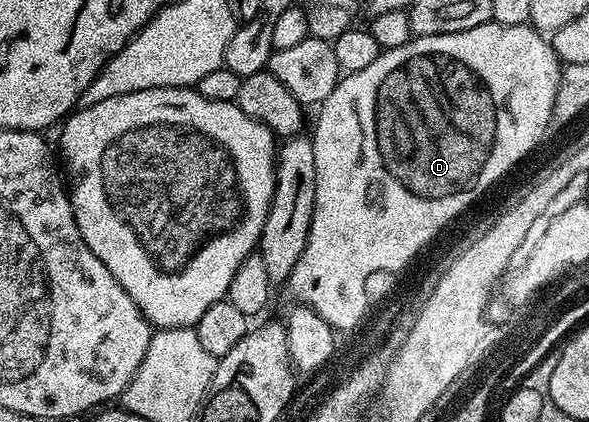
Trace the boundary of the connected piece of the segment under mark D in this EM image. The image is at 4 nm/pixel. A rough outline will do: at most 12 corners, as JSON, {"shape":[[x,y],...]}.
{"shape":[[534,26],[415,36],[310,135],[333,328],[548,133]]}

